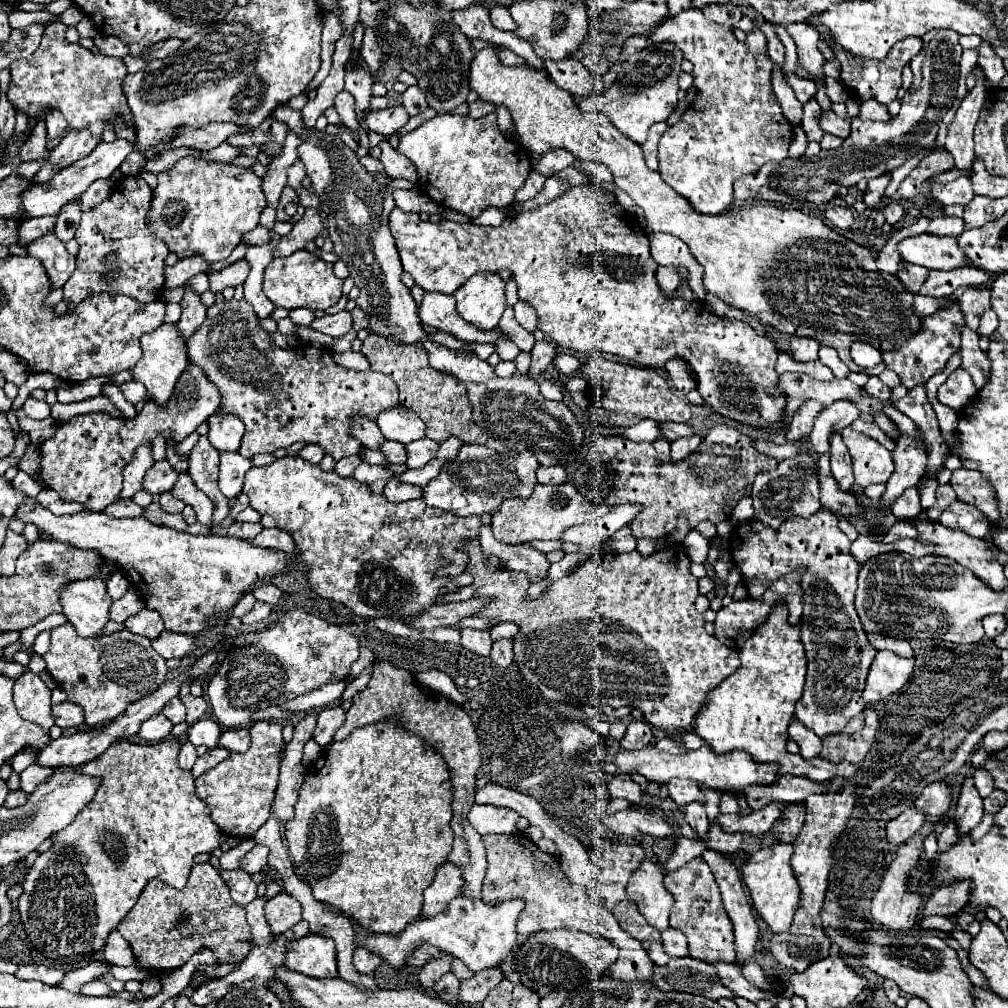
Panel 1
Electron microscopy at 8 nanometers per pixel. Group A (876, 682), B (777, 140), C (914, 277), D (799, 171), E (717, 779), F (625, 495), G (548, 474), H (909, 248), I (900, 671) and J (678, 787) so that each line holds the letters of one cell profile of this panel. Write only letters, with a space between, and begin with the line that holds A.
A I
B
C
D
E
F
G
H
J

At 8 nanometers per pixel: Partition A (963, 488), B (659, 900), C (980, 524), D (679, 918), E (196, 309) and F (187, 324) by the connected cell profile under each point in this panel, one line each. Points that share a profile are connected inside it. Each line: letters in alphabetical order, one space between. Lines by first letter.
A
B
C
D
E F

